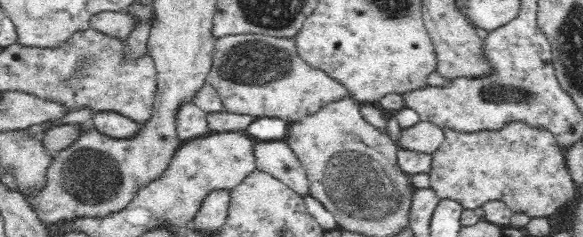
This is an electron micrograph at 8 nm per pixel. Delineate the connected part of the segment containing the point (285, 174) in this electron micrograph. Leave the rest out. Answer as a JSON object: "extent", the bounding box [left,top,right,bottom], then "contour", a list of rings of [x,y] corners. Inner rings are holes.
{"extent":[257,140,308,196],"contour":[[[285,140],[259,142],[257,167],[280,180],[301,196],[308,192],[308,178],[303,163]]]}

